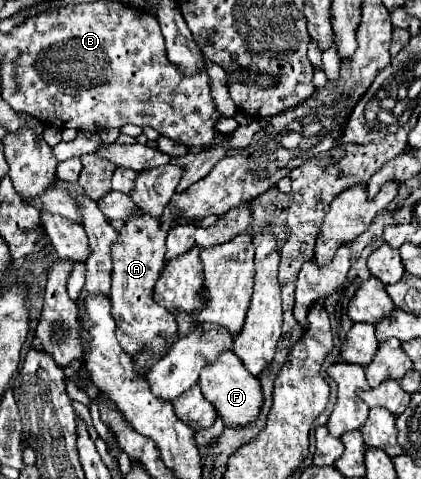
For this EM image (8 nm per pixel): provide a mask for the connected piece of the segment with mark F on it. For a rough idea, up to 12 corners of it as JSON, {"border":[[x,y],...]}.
{"border":[[233,352],[201,372],[203,396],[229,428],[251,426],[263,390]]}

